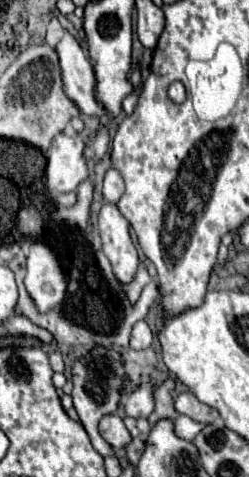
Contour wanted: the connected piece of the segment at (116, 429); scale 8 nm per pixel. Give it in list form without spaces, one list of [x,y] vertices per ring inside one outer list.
[[[110,413],[110,415],[102,417],[102,421],[100,421],[100,435],[114,449],[122,449],[130,441],[130,433],[128,433],[124,421],[116,413]]]

